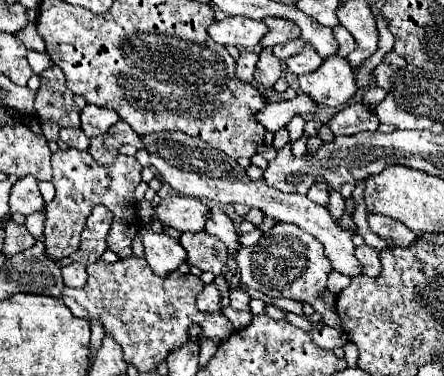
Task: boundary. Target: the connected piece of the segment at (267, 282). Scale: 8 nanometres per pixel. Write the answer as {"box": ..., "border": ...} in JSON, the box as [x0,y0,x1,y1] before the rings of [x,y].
{"box":[237,222,343,332],"border":[[[279,222],[269,230],[269,234],[263,234],[257,244],[241,248],[237,252],[237,266],[243,288],[255,290],[269,298],[289,298],[301,304],[309,304],[315,312],[322,314],[329,327],[338,328],[343,332],[341,319],[335,310],[329,304],[319,304],[321,290],[325,290],[325,282],[333,266],[325,258],[323,244],[311,234],[305,234],[301,228],[293,224]]]}

